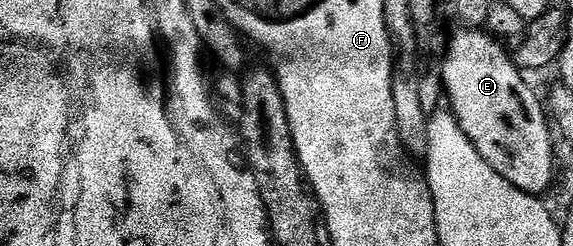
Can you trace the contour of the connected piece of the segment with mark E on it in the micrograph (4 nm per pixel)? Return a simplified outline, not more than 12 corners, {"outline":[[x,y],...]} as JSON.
{"outline":[[458,28],[441,63],[464,136],[508,184],[554,182],[543,99],[503,43]]}

